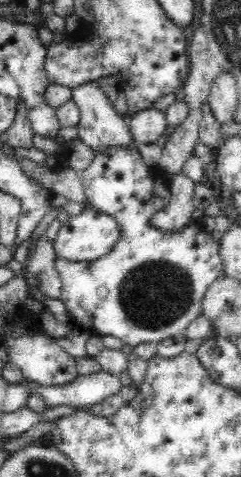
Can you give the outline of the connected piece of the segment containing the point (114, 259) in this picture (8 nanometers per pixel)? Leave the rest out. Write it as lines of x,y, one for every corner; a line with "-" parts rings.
138,147
105,149
95,153
91,164
78,174
92,210
111,216
117,221
121,236
115,246
94,261
71,262
56,260
54,265
62,278
60,300
69,309
75,326
92,330
100,336
114,336
130,347
155,343
169,337
180,337
187,326
202,314
202,302
207,289
219,277
225,277
224,264
219,254
220,244
204,228
202,219
189,220
181,230
167,232
152,225
153,216
161,212
161,198
153,198
155,174
143,161

